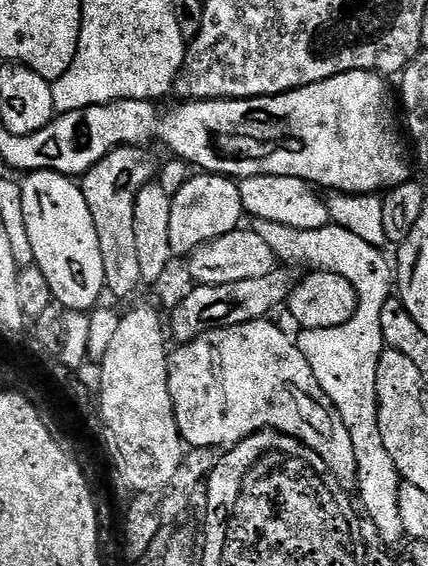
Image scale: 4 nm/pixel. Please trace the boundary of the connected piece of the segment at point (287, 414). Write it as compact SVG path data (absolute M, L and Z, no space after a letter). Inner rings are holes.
M259 319L246 325L207 331L194 341L177 346L168 357L168 384L170 401L174 401L174 417L189 448L224 449L260 431L280 431L314 449L345 489L357 486L358 460L354 457L350 429L346 429L342 413L338 413L322 385L318 385L318 377L314 377L314 369L310 369L306 357L297 349L295 338L275 327L272 321Z

